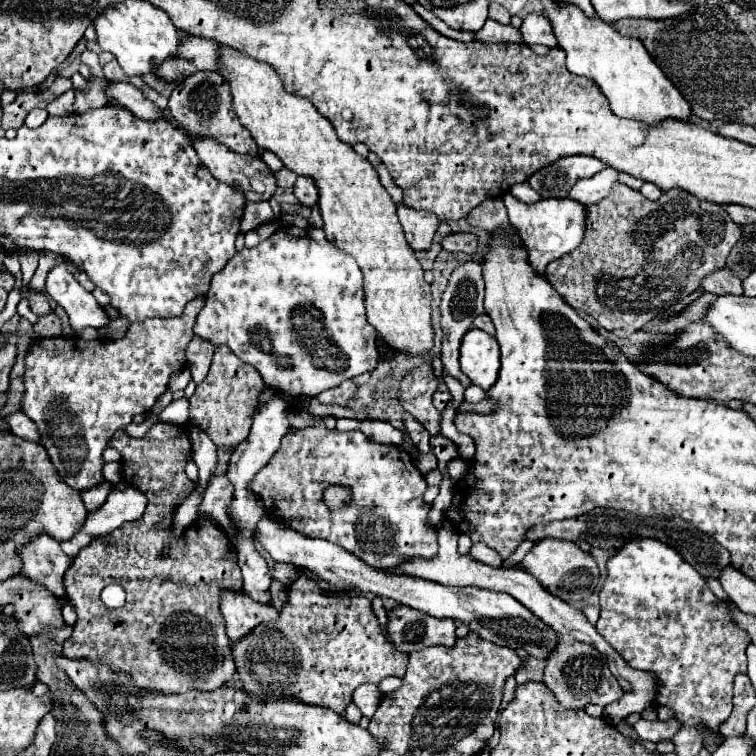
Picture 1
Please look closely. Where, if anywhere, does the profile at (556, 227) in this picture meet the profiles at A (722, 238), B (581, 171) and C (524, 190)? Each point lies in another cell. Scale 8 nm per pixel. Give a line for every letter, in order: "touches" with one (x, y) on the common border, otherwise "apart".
A: touches (574, 247)
B: touches (554, 197)
C: touches (524, 201)

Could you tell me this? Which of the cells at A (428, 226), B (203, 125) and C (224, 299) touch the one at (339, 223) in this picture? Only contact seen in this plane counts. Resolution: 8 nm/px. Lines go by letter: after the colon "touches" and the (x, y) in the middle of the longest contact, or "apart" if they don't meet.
A: touches (403, 230)
B: touches (235, 112)
C: touches (362, 279)

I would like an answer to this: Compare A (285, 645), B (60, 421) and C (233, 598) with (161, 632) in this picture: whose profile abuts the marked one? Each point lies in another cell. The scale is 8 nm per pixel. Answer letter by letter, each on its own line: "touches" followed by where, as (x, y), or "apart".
A: touches (232, 657)
B: touches (113, 435)
C: touches (221, 612)

